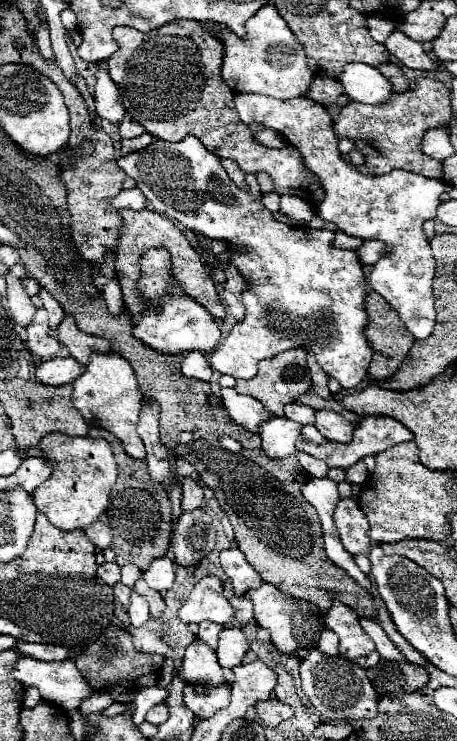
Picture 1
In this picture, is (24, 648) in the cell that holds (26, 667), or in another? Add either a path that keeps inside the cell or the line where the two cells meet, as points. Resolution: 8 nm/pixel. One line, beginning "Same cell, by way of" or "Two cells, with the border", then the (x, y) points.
Two cells, with the border (20, 655), (23, 655), (24, 657), (35, 658), (35, 660), (45, 662), (60, 662), (66, 659), (73, 658)

